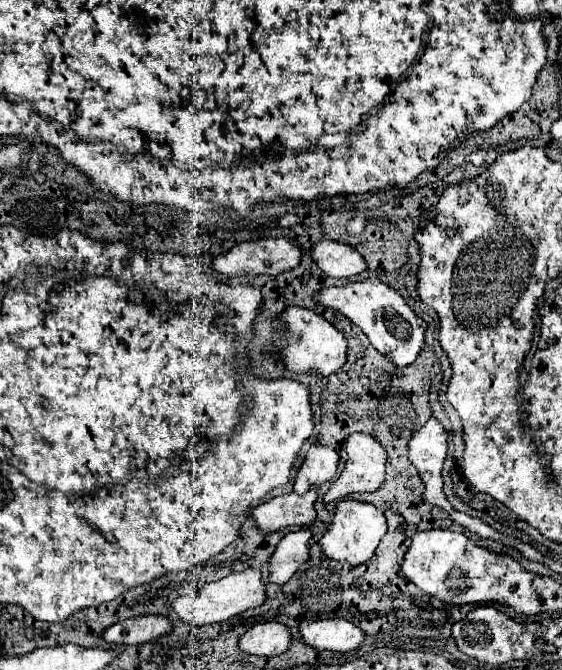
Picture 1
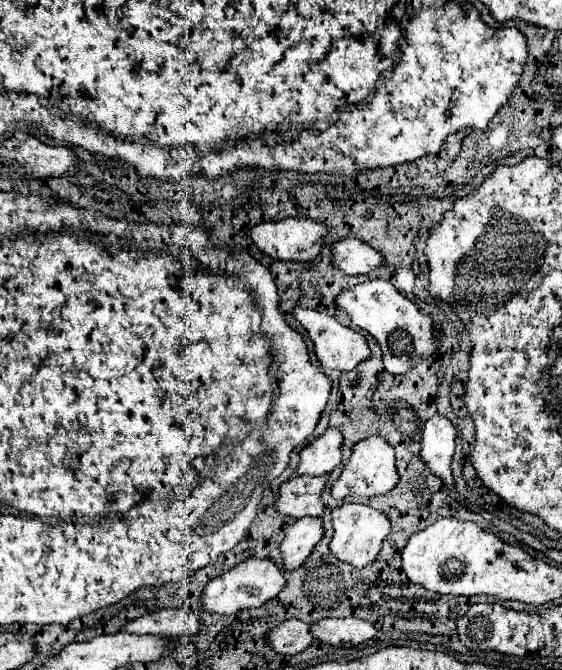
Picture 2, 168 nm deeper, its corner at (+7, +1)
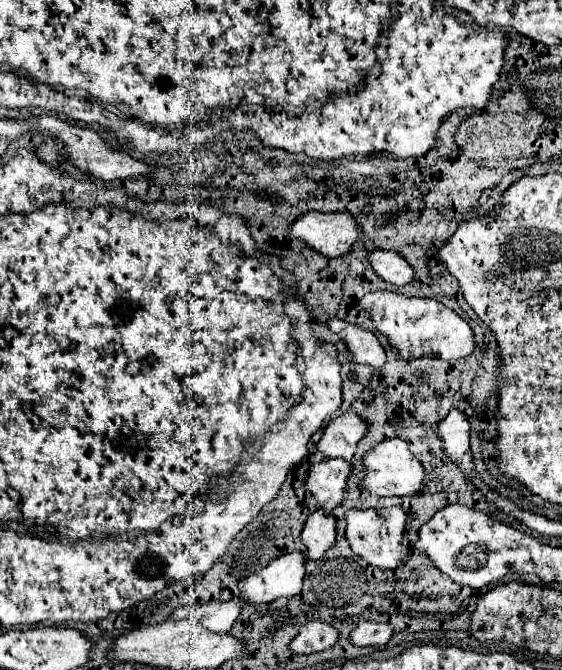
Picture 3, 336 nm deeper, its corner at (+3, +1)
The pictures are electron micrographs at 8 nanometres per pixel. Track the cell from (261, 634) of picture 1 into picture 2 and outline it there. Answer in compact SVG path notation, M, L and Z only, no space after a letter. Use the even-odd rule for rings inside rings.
M286 620L278 628L270 630L264 640L278 654L298 654L306 650L314 640L310 636L310 626L302 620Z

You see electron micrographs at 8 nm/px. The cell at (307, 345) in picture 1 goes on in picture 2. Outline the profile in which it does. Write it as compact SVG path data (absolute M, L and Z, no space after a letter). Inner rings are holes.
M296 306L292 310L292 316L306 328L306 332L310 334L310 340L314 342L314 350L316 356L320 360L320 364L324 368L336 368L336 370L354 370L362 360L366 360L370 356L370 348L366 338L360 332L354 332L348 326L342 326L336 318L324 314L324 312L316 312L316 310L306 310Z

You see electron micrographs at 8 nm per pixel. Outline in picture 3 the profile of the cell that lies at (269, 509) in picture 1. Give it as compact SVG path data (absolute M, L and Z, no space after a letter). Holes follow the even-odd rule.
M328 458L308 472L308 490L324 512L332 512L344 500L352 464L342 458Z

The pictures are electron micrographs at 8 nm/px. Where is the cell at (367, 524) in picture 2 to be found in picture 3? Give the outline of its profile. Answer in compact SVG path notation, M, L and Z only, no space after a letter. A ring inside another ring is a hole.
M384 508L384 512L380 510L348 510L346 512L346 538L352 546L352 550L364 558L368 564L382 568L382 570L396 570L404 558L408 556L408 548L404 548L402 544L402 532L406 526L406 510L402 508Z

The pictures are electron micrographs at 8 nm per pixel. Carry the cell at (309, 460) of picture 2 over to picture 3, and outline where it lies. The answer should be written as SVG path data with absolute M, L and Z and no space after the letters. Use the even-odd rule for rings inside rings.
M346 412L334 420L324 430L322 440L318 442L318 450L326 454L326 458L346 458L348 462L354 458L358 442L368 432L368 422L362 420L354 412Z

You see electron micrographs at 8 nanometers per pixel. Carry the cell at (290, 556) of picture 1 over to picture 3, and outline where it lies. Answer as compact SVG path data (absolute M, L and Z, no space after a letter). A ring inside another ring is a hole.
M324 510L310 514L302 530L302 542L308 548L308 558L320 560L336 542L336 518L332 514L324 514Z

